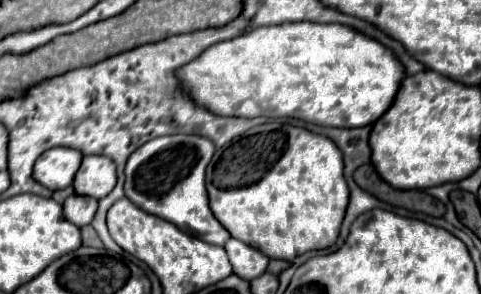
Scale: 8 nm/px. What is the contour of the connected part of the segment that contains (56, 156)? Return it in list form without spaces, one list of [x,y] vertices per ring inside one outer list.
[[[53,147],[45,151],[33,169],[35,181],[39,181],[43,187],[57,191],[65,189],[73,183],[73,177],[81,165],[83,153],[69,147]]]

